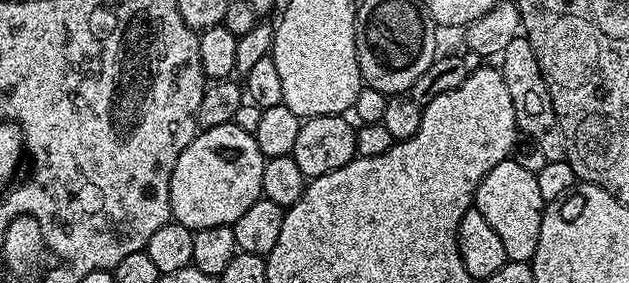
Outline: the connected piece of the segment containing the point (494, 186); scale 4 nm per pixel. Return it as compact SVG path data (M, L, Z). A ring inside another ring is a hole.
M509 160L494 164L494 168L486 172L482 184L478 184L476 189L474 209L482 212L490 228L498 232L509 262L531 263L538 248L538 232L542 228L545 205L542 192L538 192L536 175L526 172L526 168L522 168L522 164L515 160Z

